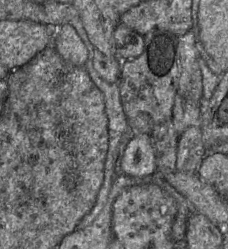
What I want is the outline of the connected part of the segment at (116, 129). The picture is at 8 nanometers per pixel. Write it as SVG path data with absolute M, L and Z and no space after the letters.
M87 56L85 70L101 91L104 98L109 144L104 164L104 178L93 208L79 221L77 229L89 226L105 206L115 178L122 173L121 158L126 145L132 138L128 120L123 111L117 83L105 81L94 69L92 58Z

